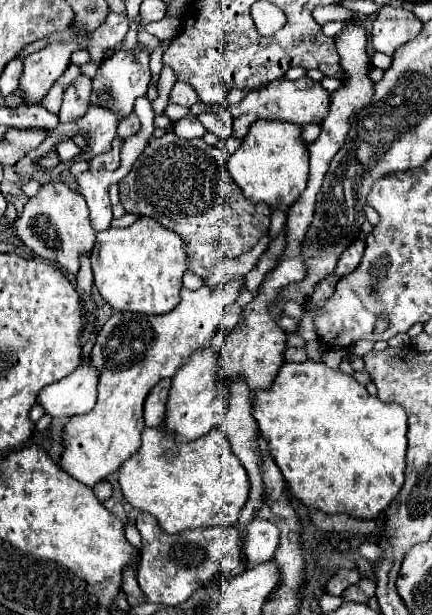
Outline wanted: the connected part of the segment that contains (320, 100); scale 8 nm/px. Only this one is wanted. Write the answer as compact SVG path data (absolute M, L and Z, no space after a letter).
M301 77L297 81L277 79L257 91L251 91L237 105L229 105L229 111L233 115L233 135L237 139L245 139L249 125L255 123L257 119L279 119L279 121L295 123L299 127L309 123L321 125L321 121L329 113L329 93L321 87L321 83L315 83L309 77Z

